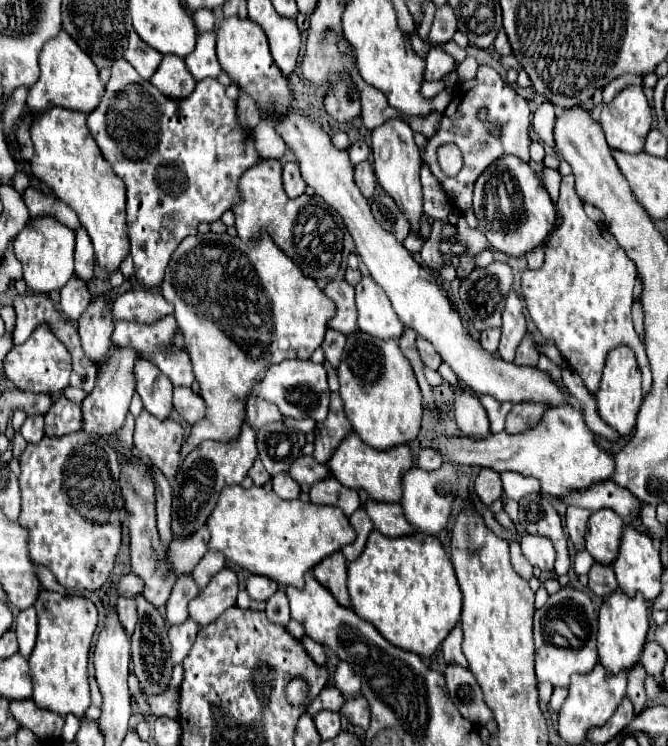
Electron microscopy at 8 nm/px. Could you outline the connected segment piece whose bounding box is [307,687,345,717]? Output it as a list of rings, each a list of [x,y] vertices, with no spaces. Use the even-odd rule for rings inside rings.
[[[325,687],[319,693],[319,697],[309,705],[307,713],[313,717],[313,715],[317,715],[319,711],[325,711],[325,709],[327,711],[339,711],[343,705],[345,705],[345,699],[343,699],[341,691],[335,689],[335,687]]]

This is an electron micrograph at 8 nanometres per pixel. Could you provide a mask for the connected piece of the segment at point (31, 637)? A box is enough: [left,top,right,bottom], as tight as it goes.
[15,607,37,655]

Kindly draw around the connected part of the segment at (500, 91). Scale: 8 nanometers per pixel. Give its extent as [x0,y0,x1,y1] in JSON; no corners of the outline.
[421,67,531,211]

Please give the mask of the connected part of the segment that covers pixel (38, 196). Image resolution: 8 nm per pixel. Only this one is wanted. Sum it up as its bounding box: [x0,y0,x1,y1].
[23,187,79,229]

